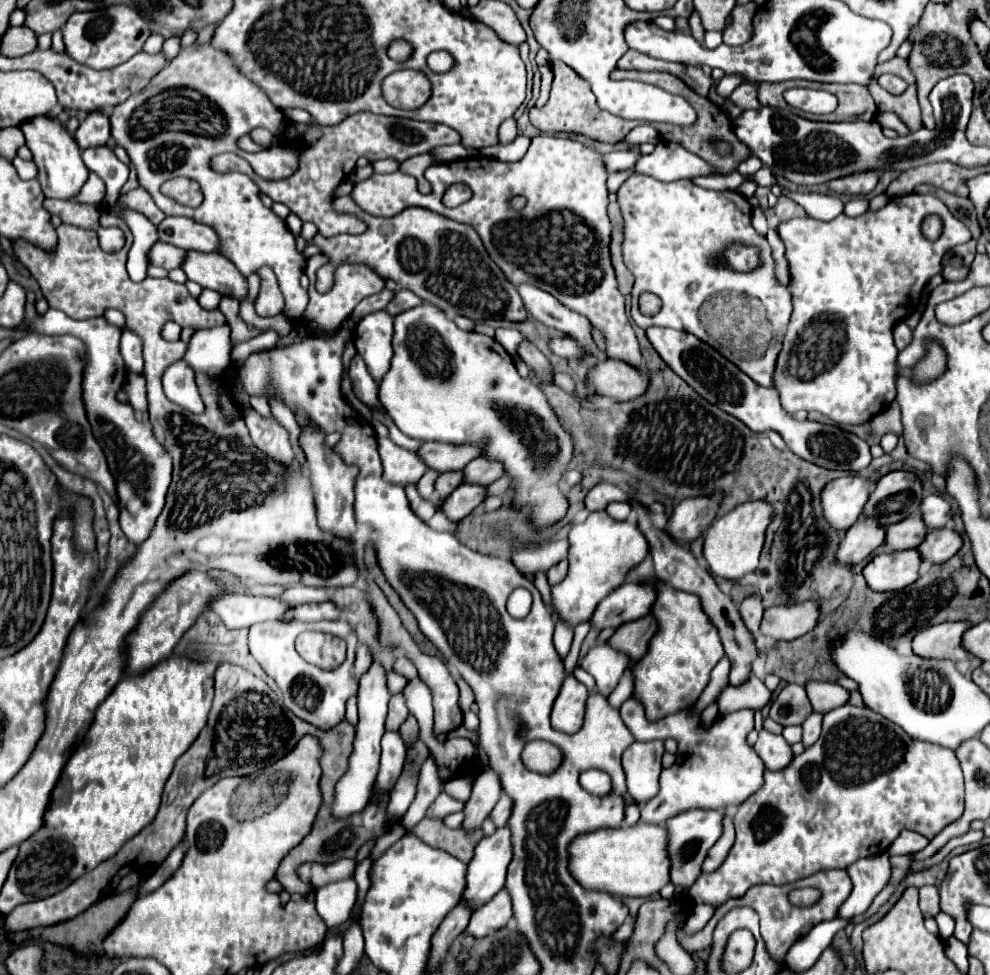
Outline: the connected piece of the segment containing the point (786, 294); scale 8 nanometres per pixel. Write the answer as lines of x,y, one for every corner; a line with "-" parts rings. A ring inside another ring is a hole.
632,174
620,186
618,202
624,216
624,264
632,270
636,278
632,290
632,320
644,330
650,326
662,326
690,332
698,340
708,344
712,342
712,338
704,334
704,328
698,322
698,310
704,300
716,294
714,280
722,280
724,284
728,284
728,288
724,286
722,290
744,292
754,298
760,298
766,308
766,318
772,326
772,340
768,342
766,356
736,358
732,350
720,350
720,354
732,358
732,362
760,386
772,388
776,359
781,349
781,343
777,342
782,340
792,316
792,296
788,286
780,284
776,278
776,262
768,240
758,234
750,224
752,206
748,198
732,190
706,190
692,184
690,180
676,180
666,184
656,178
-
732,242
752,242
760,246
764,266
760,266
760,270
754,270
752,274
736,274
732,270
712,266
712,258
-
642,292
652,292
662,300
662,308
656,316
644,316
638,310
638,298

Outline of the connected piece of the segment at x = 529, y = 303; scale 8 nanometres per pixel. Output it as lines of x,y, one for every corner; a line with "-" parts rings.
520,284
518,294
522,296
522,302
526,306
526,312
544,322
546,326
558,328
564,334
572,334
574,338
580,338
586,346
592,346
592,336
590,336
590,322
578,312
568,310
564,304
560,304
552,294
532,286
532,284

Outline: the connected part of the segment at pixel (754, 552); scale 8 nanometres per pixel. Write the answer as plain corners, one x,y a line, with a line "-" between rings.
754,500
736,506
732,512
712,522
704,540
704,558
708,560
710,572
714,576
728,580
740,580
744,574
754,572
758,566
760,550
764,546
768,524
772,520
774,520
774,508
766,500

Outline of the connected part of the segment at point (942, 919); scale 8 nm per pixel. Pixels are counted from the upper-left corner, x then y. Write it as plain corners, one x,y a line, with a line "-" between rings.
940,912
936,916
936,922
938,922
938,934
942,940
948,940
952,936
952,930
954,930
954,920
948,918
944,912

